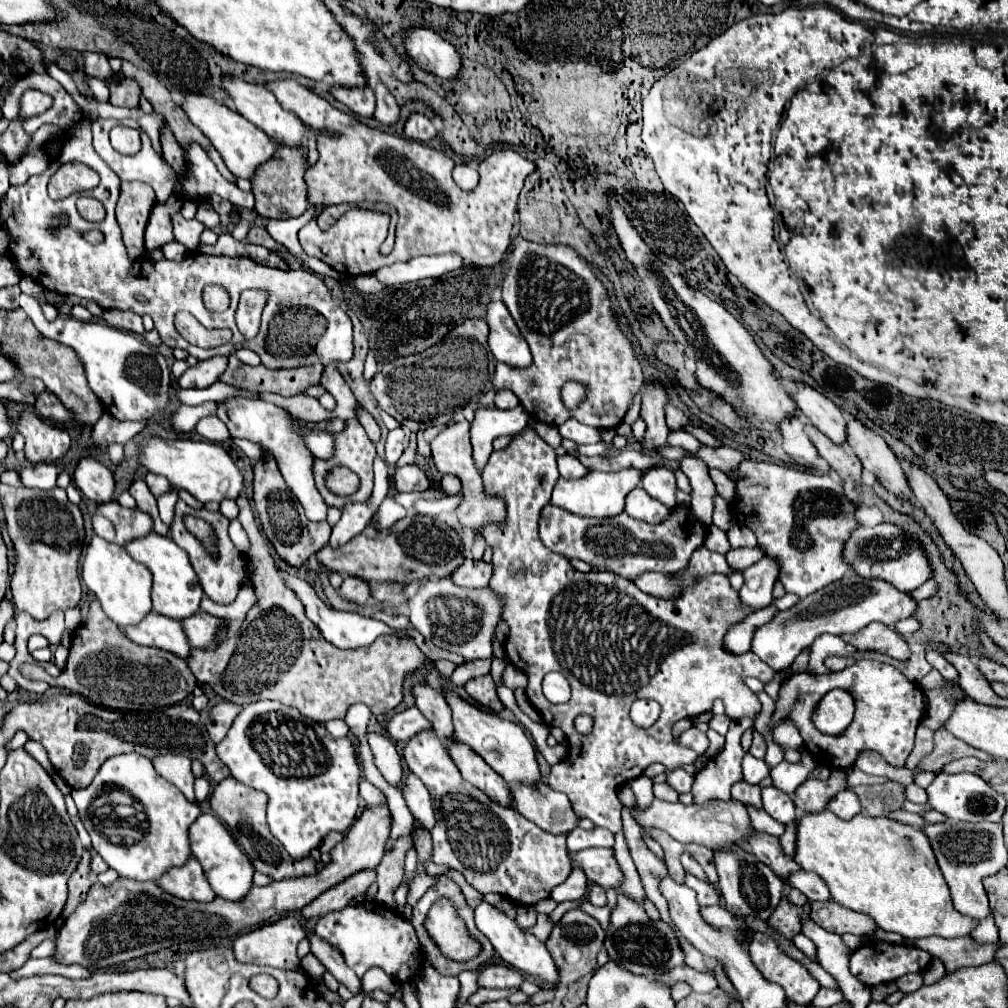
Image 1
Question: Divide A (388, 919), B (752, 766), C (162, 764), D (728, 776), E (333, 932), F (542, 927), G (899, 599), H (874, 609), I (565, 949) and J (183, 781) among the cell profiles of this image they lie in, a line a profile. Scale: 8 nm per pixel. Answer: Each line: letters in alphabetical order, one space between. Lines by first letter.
A E
B
C J
D
F
G H
I

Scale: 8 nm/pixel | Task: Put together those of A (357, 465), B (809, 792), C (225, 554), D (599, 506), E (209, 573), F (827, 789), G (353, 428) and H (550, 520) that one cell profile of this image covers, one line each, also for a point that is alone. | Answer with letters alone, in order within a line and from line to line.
A G
B F
C E
D
H

